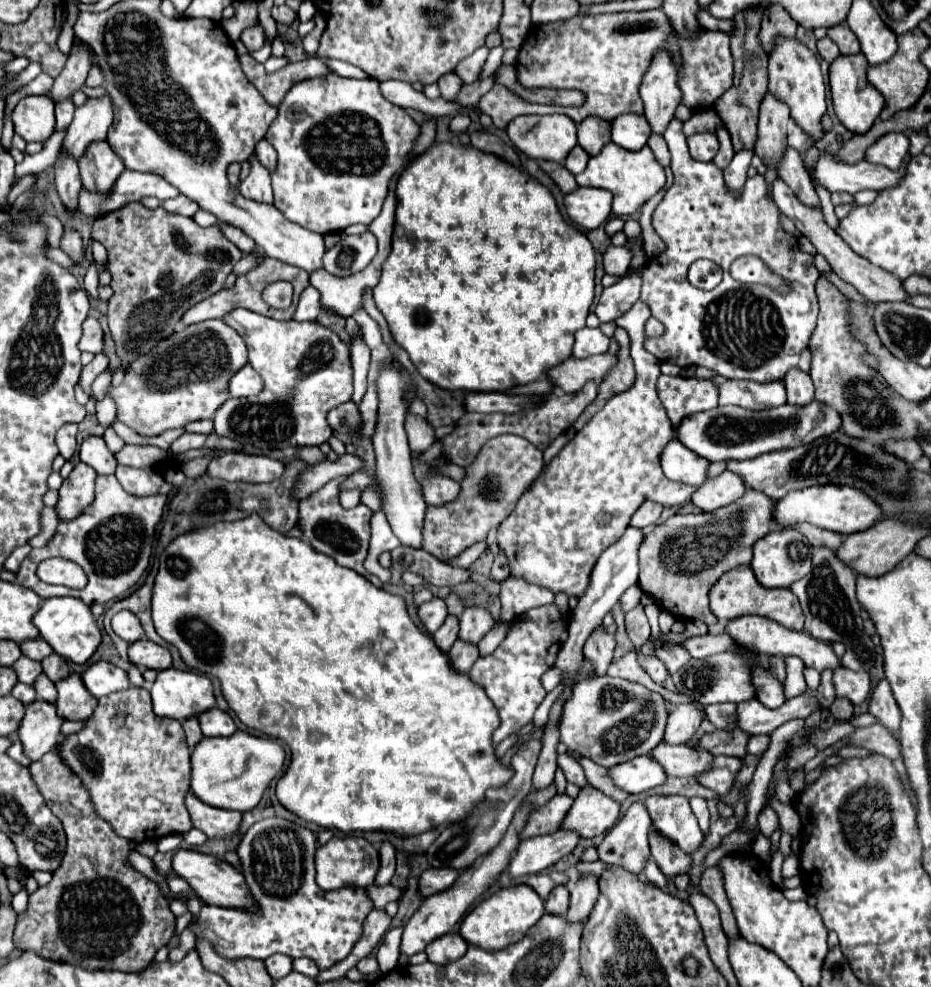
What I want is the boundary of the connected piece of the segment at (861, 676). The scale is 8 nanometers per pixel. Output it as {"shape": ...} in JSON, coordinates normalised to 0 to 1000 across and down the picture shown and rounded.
{"shape":[[[908,676],[905,680],[895,680],[895,694],[897,694],[897,704],[912,708],[916,714],[927,712],[936,700],[931,680],[912,680]]]}

